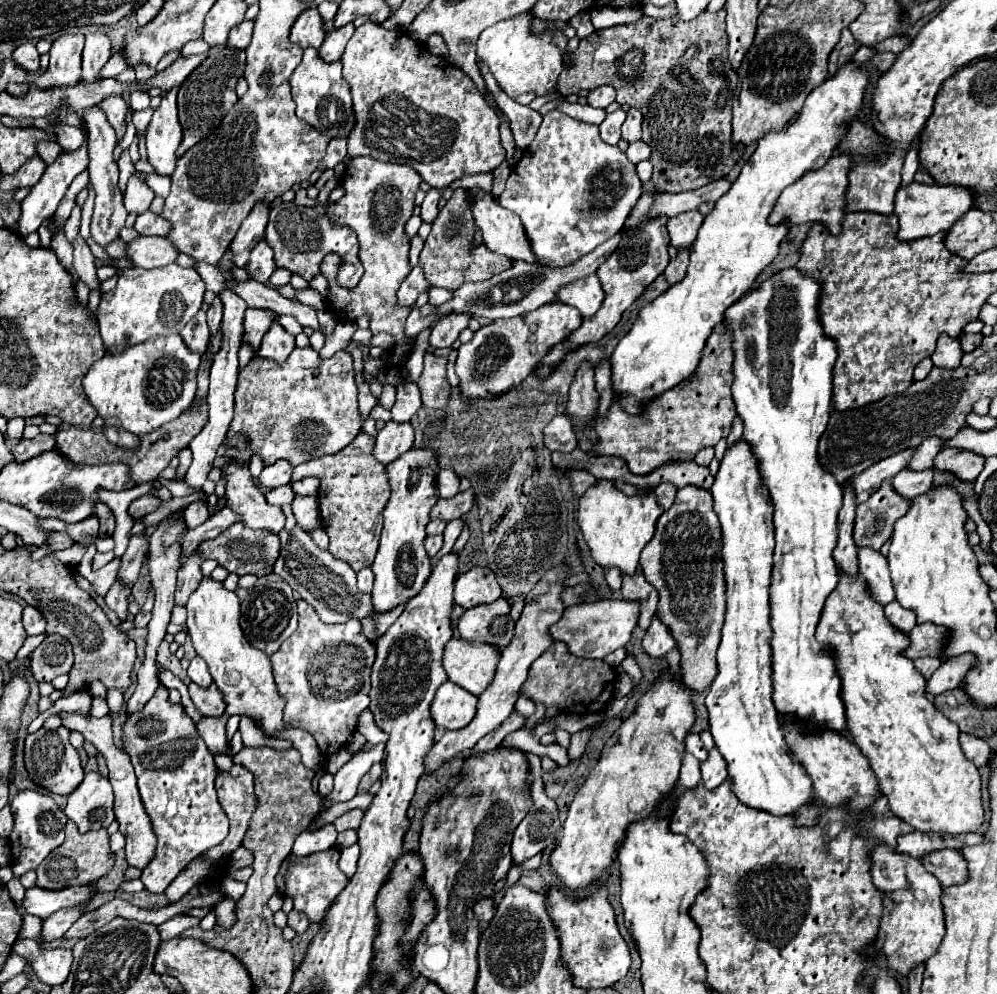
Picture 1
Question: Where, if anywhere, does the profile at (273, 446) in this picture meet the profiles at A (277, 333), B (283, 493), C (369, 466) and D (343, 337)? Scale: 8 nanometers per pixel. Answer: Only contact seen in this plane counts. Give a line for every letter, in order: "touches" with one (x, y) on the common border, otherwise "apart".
A: touches (274, 360)
B: apart
C: touches (337, 451)
D: touches (329, 357)

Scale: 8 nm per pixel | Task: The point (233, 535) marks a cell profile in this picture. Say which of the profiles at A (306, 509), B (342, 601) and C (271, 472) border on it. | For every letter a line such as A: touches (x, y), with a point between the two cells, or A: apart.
A: apart
B: touches (279, 552)
C: apart

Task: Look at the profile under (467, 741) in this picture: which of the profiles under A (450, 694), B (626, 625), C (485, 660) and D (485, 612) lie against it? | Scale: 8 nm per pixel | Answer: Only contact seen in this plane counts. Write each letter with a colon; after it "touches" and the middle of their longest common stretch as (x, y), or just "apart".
A: touches (469, 721)
B: touches (554, 623)
C: touches (494, 673)
D: touches (512, 636)

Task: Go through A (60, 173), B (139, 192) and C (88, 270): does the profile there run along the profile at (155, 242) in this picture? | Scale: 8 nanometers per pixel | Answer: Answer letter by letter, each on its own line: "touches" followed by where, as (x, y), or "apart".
A: apart
B: apart
C: apart

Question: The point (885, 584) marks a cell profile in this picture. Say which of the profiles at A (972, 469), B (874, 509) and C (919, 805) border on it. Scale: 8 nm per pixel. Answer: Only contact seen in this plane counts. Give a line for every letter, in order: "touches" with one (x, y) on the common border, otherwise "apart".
A: apart
B: touches (869, 547)
C: touches (870, 591)

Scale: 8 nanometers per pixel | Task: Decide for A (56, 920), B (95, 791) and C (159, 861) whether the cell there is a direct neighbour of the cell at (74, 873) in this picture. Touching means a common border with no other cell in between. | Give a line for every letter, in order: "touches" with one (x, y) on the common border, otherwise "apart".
A: apart
B: touches (87, 831)
C: apart

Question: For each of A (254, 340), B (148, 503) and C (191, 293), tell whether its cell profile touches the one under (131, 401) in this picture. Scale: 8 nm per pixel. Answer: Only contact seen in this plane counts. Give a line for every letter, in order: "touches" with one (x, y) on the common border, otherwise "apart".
A: apart
B: apart
C: touches (139, 343)

